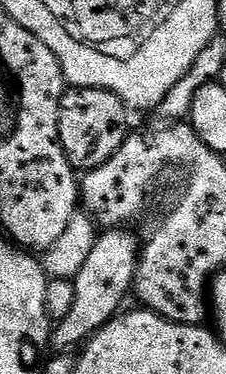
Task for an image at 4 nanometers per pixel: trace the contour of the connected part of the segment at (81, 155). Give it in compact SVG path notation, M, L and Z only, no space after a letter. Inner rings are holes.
M70 88L61 97L57 116L57 138L61 140L63 151L72 163L74 170L88 171L103 167L131 132L130 110L115 95L106 89Z

